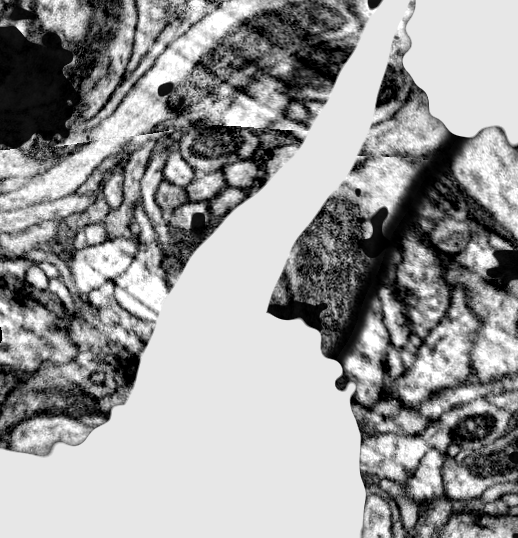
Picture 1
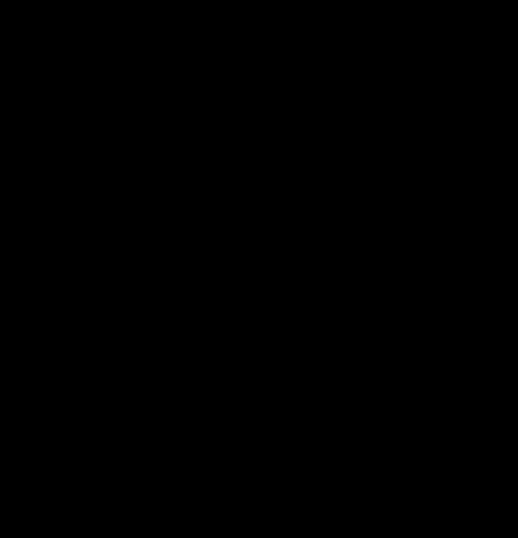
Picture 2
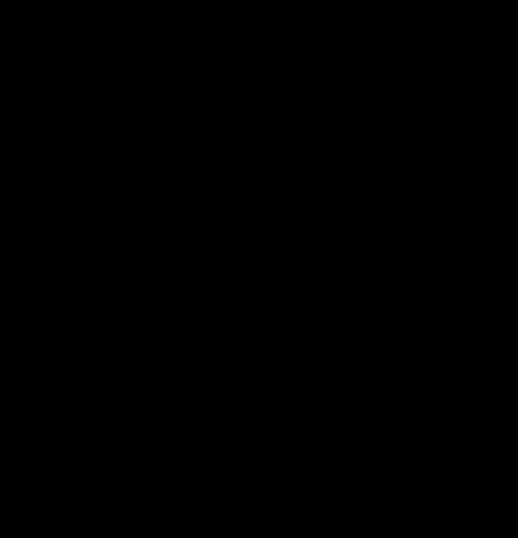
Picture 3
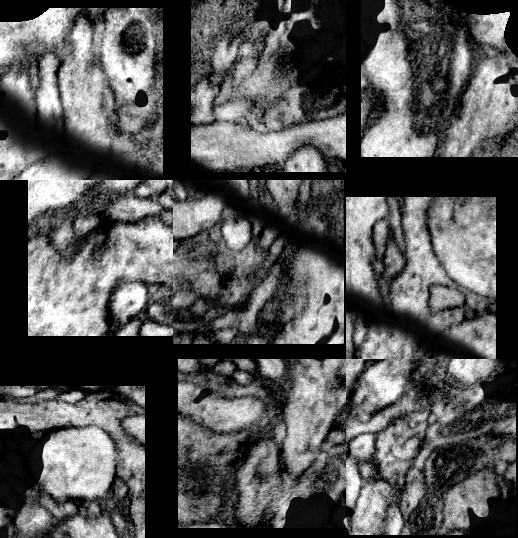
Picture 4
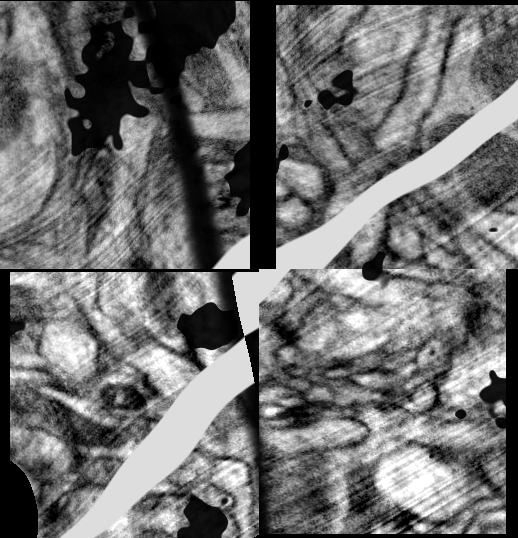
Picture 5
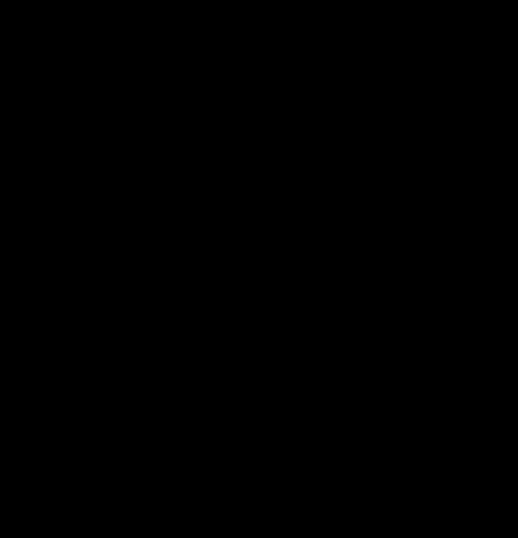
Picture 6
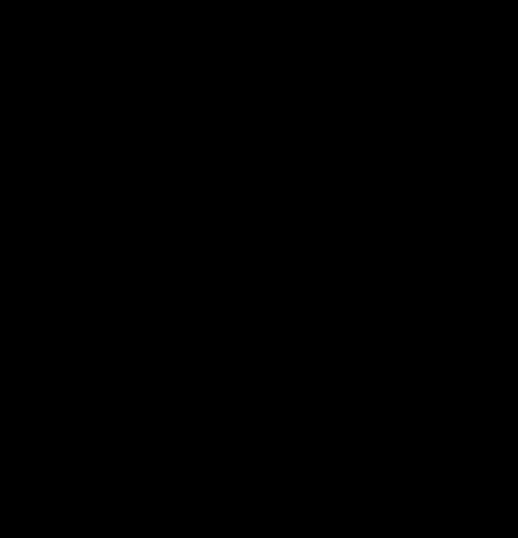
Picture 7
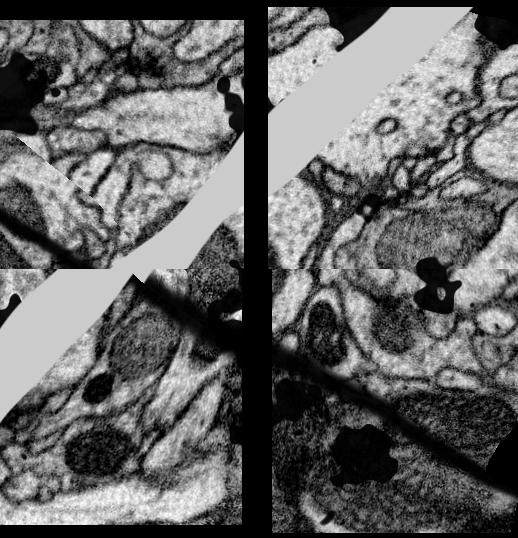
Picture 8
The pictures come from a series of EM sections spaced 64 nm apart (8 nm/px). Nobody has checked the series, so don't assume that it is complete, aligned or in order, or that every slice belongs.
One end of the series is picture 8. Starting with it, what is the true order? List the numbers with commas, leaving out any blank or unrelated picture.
8, 1, 5, 4

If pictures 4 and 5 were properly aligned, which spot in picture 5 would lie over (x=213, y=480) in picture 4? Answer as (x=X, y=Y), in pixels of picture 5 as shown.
(x=292, y=499)

